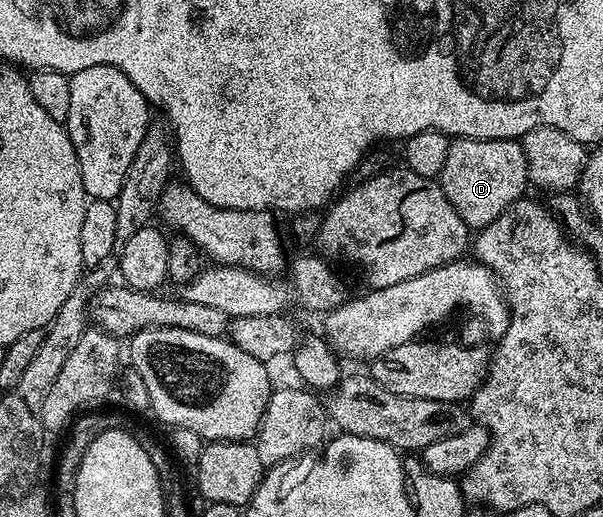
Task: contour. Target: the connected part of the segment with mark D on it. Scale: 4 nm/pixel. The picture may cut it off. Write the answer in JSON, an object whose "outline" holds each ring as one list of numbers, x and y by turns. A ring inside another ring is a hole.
{"outline":[[459,137,450,140,447,151,447,163,443,163,443,171,440,175,440,183,445,192,445,197,451,199,451,207,459,211,459,219,467,223,471,231,479,231,499,219,499,215,507,212,516,201,522,200,525,185,530,184,527,171,527,159,520,140,510,139,471,139]]}

